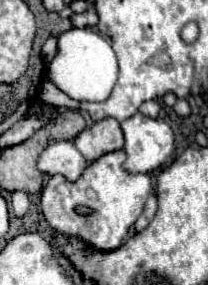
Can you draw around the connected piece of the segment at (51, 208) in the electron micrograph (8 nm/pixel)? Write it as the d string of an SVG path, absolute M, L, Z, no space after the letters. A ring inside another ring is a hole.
M115 150L93 160L77 182L69 182L61 174L51 176L41 194L41 210L49 226L61 234L81 238L95 248L119 248L143 212L149 192L153 192L151 178L147 174L127 174L123 170L123 160L123 150ZM77 206L91 208L91 214L79 214Z

